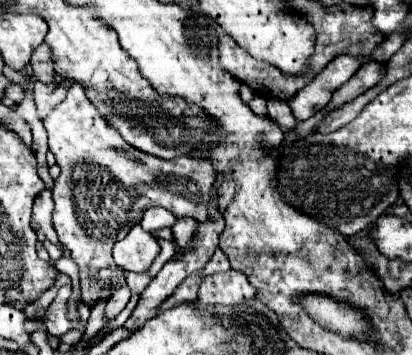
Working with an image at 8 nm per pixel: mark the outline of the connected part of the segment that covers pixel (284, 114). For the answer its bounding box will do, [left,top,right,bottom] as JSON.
[267,100,297,132]

